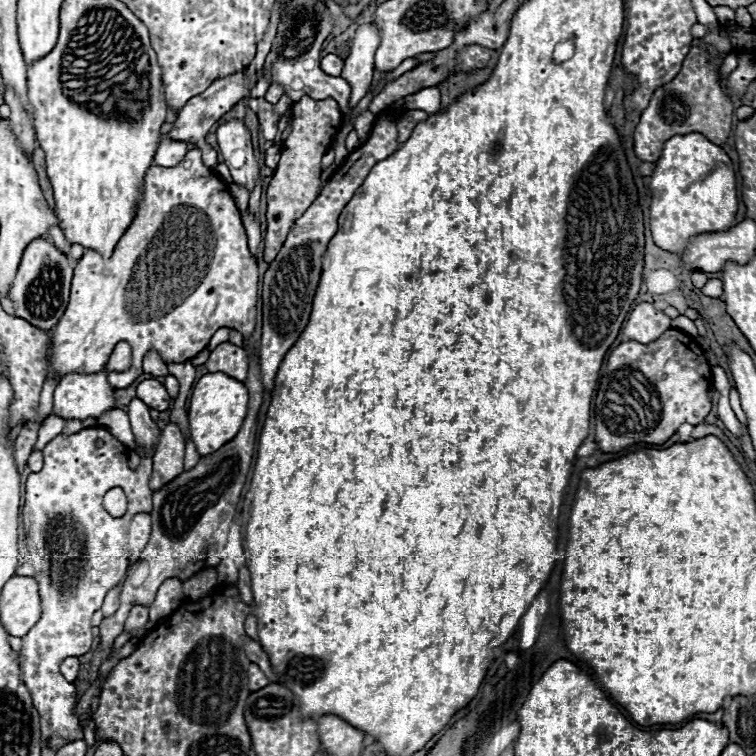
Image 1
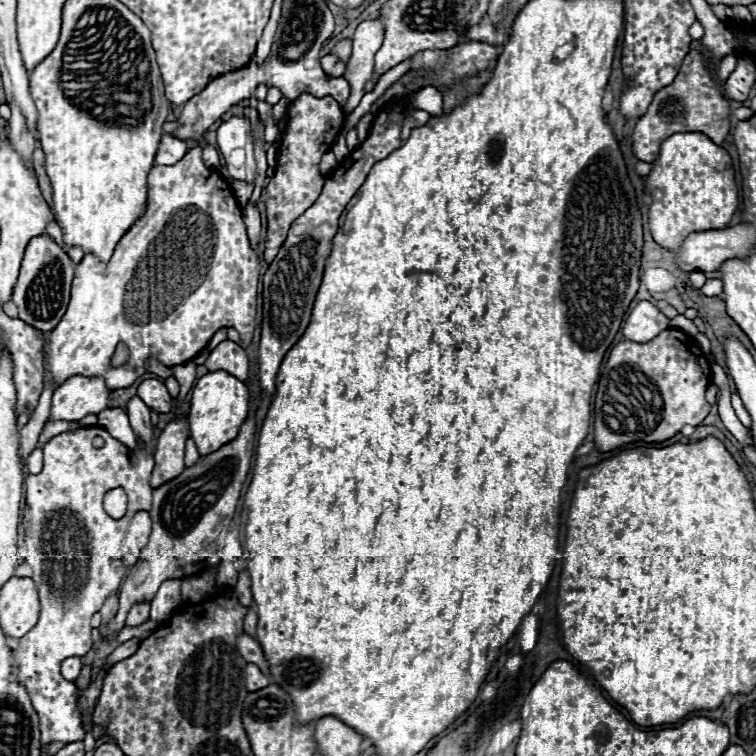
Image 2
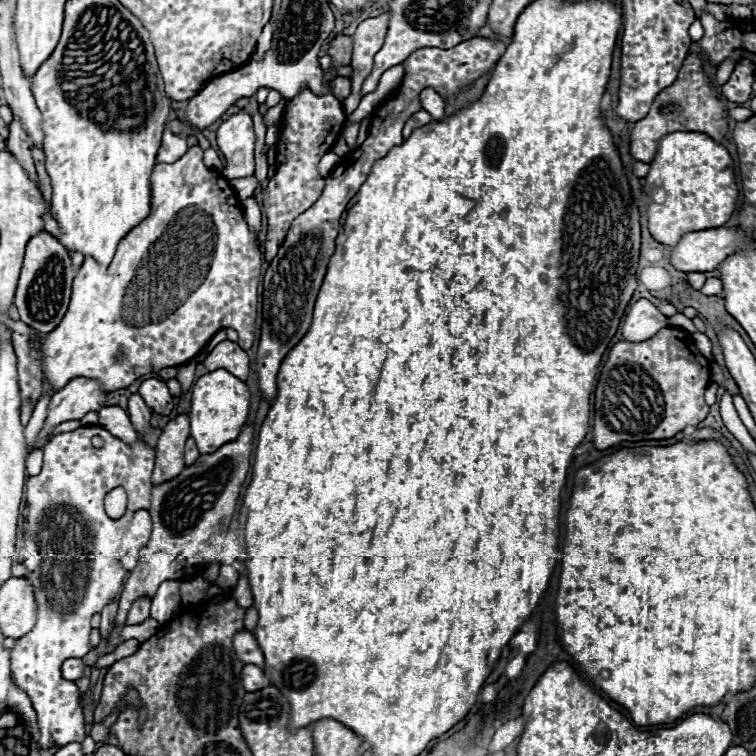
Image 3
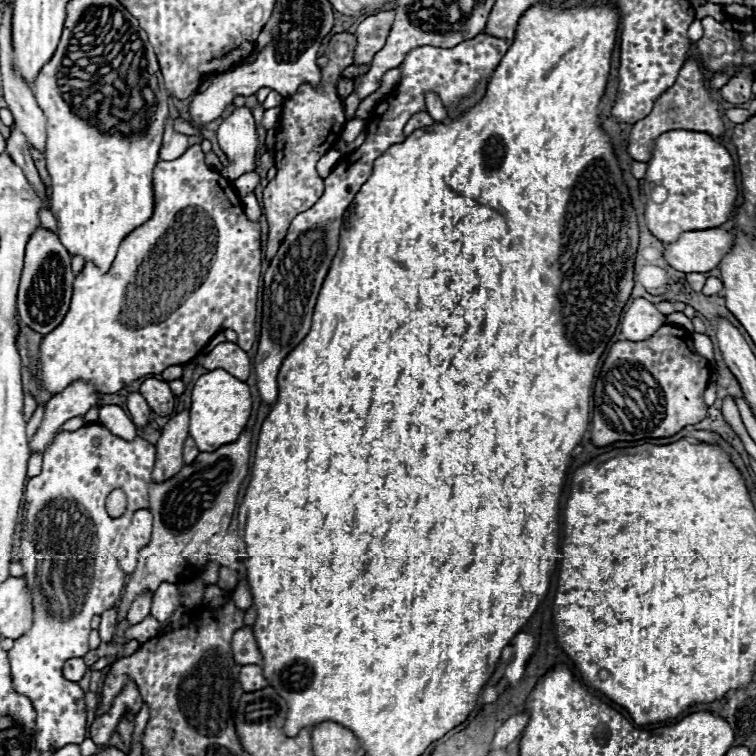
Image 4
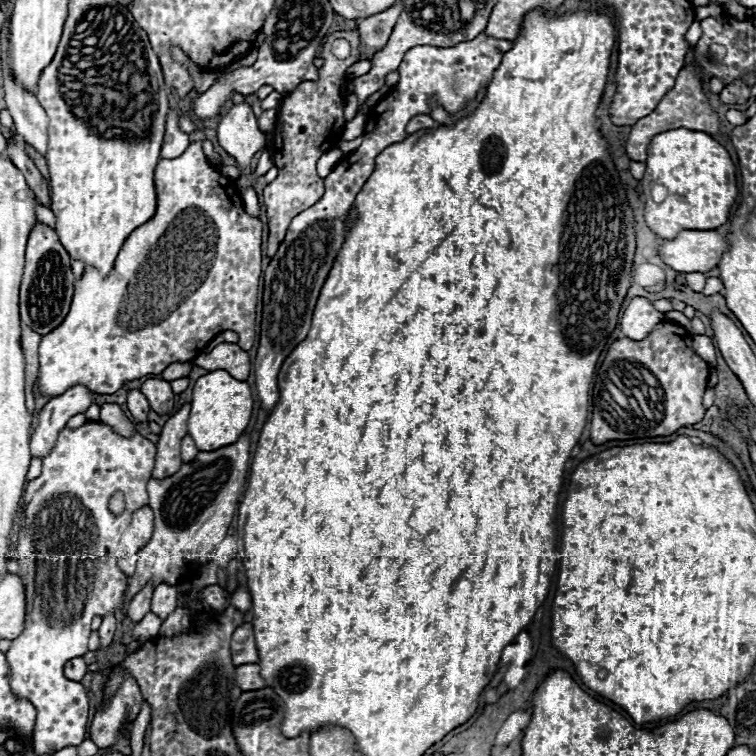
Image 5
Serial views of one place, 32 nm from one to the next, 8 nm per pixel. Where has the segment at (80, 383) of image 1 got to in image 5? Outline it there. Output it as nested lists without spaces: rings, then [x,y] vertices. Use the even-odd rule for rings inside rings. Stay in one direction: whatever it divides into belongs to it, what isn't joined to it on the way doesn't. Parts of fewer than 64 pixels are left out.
[[[74,386],[66,390],[62,396],[50,398],[48,404],[42,408],[38,426],[34,428],[30,448],[34,458],[44,458],[56,444],[60,430],[64,430],[66,422],[78,414],[86,412],[88,406],[94,402],[92,392],[86,386]]]

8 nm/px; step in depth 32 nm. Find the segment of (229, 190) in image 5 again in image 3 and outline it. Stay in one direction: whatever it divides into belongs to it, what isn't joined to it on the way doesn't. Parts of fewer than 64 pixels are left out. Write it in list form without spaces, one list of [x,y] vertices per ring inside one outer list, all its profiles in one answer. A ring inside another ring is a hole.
[[[192,146],[180,160],[172,164],[156,164],[150,176],[150,216],[122,238],[106,274],[96,272],[96,260],[84,260],[74,278],[68,312],[58,328],[44,336],[40,348],[44,384],[52,392],[62,390],[74,378],[98,380],[104,392],[116,392],[148,372],[158,372],[192,360],[210,338],[224,328],[234,328],[238,332],[238,344],[244,350],[257,351],[260,328],[254,332],[254,318],[256,324],[263,321],[263,284],[258,286],[262,254],[258,250],[258,239],[264,244],[268,231],[263,199],[256,199],[262,211],[261,229],[256,238],[244,220],[242,204],[232,184],[228,180],[218,180],[220,174],[202,162],[202,154],[200,146]]]

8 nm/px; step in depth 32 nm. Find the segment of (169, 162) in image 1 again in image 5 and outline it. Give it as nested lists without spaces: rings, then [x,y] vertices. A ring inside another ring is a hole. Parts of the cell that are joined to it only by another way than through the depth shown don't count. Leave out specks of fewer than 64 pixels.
[[[172,108],[168,114],[168,122],[166,122],[166,136],[164,136],[164,144],[162,144],[162,158],[178,158],[186,148],[188,148],[190,140],[188,134],[180,130],[178,126],[178,112]]]

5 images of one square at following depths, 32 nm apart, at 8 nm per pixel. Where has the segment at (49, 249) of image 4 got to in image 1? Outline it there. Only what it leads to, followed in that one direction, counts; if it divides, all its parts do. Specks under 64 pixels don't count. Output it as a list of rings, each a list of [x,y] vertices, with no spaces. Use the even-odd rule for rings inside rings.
[[[46,238],[32,240],[24,250],[16,280],[10,286],[10,300],[16,306],[16,316],[24,318],[26,322],[42,330],[54,328],[68,306],[72,272],[74,268],[70,266],[68,256],[62,250],[58,250],[50,240]]]

